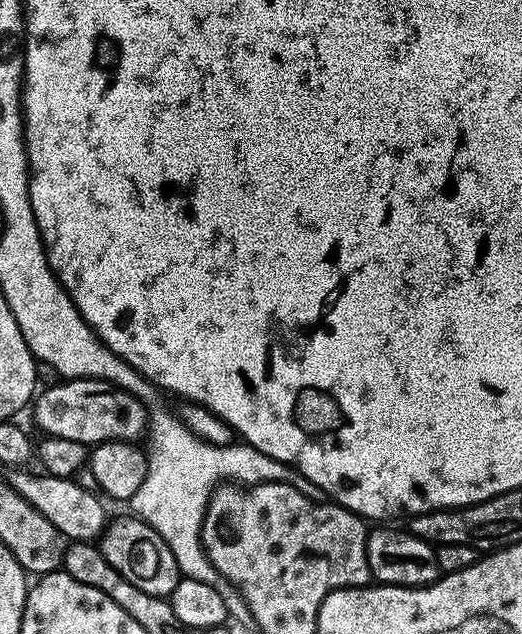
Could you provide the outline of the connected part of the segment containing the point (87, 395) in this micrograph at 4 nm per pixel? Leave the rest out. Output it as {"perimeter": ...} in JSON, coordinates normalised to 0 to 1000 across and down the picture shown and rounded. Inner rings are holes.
{"perimeter":[[[170,599],[169,603],[130,603],[109,607],[117,609],[90,617],[86,623],[80,620],[61,642],[63,653],[71,658],[73,675],[88,678],[84,683],[92,689],[126,691],[138,697],[161,699],[167,691],[186,688],[186,681],[197,681],[197,672],[205,685],[205,669],[213,666],[205,666],[201,653],[228,653],[224,634],[232,634],[234,642],[251,639],[247,681],[272,686],[284,674],[285,650],[280,639],[243,618],[222,615],[211,604]]]}

